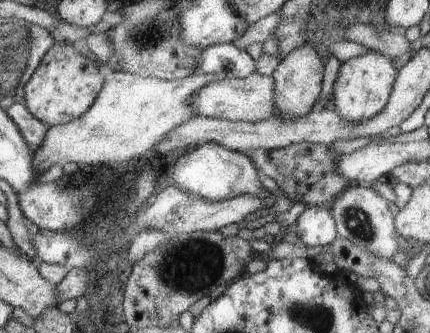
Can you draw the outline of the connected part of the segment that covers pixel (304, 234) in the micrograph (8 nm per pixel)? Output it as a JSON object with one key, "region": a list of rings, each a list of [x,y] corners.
{"region":[[[306,205],[291,228],[296,231],[301,244],[309,248],[334,242],[337,225],[328,207]]]}

